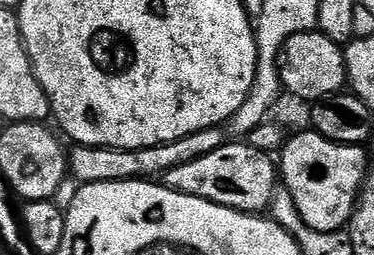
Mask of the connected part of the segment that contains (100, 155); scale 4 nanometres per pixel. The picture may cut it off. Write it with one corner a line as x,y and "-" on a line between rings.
214,126
205,128
201,132
193,132
189,136
181,136
181,140
136,150
114,150
104,146
76,145
75,151
72,149
69,154
69,174
81,184
155,180
167,174
169,168
177,168
177,164
189,164
189,160
197,160
197,156
209,156
209,152
217,152
217,148
225,145
223,132
220,127

